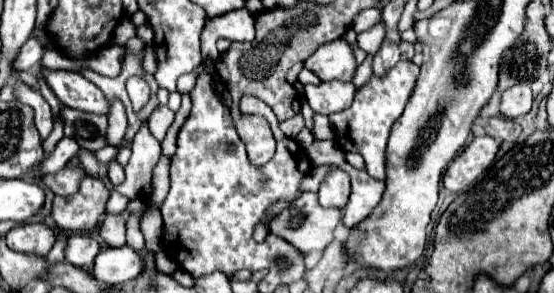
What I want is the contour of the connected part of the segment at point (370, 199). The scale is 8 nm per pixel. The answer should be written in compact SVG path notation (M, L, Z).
M345 160L338 166L340 170L344 170L350 176L350 182L352 182L350 202L344 210L344 224L350 228L350 226L356 226L358 222L362 222L366 216L370 216L370 212L380 204L382 192L384 192L384 182L374 180L366 172L352 168Z

